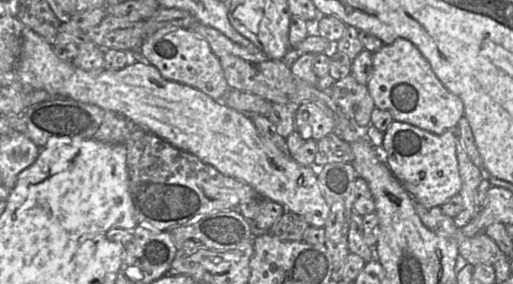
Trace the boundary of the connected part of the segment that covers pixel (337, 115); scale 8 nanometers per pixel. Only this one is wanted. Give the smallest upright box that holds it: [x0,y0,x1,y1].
[188,22,371,143]

